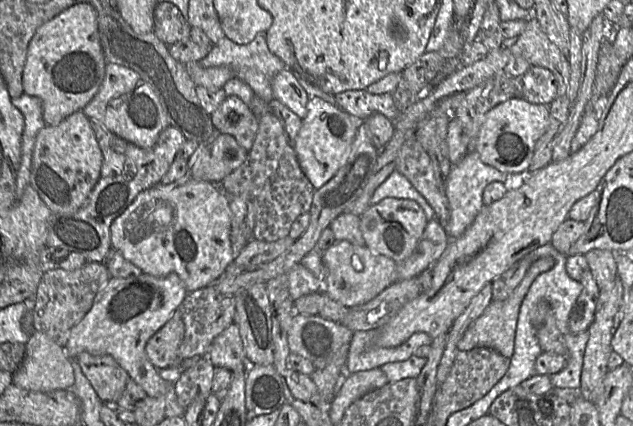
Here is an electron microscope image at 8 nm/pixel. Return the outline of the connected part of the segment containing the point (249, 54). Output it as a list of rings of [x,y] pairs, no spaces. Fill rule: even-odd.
[[[266,33],[258,34],[252,42],[245,45],[236,44],[225,37],[211,47],[208,55],[199,61],[201,66],[206,68],[227,66],[233,71],[235,78],[247,83],[255,95],[265,102],[268,103],[275,99],[271,89],[271,80],[277,73],[285,69],[286,65],[270,51],[266,41]]]

